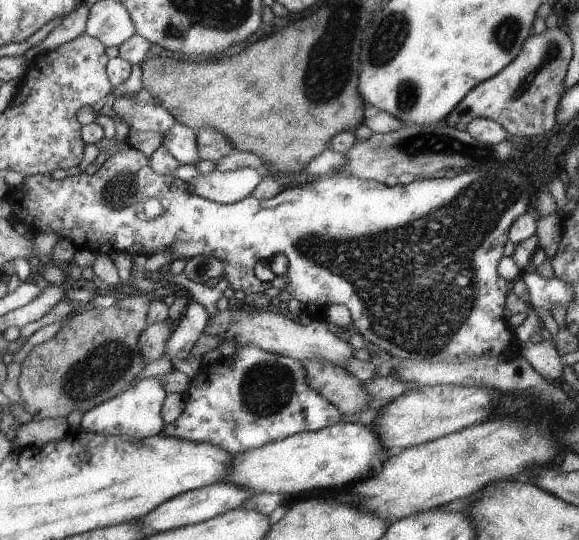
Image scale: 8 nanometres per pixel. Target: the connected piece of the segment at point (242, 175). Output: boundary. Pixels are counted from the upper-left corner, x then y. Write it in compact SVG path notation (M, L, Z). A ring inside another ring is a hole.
M252 167L199 174L190 179L194 193L220 204L232 204L247 196L259 185L262 175Z

